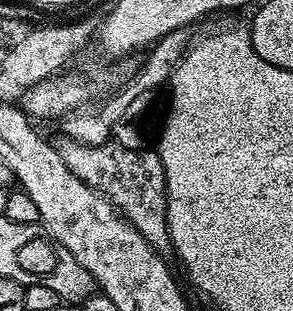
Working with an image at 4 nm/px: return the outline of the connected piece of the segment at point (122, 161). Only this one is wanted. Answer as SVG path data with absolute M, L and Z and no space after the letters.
M61 137L58 149L66 168L88 186L108 199L120 215L126 219L154 249L164 252L169 249L168 241L168 197L166 196L166 172L155 149L131 150L122 148L114 140L97 146Z

